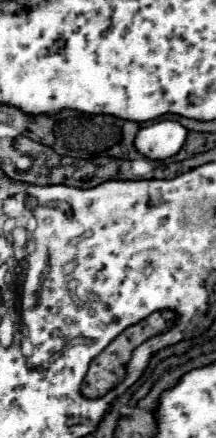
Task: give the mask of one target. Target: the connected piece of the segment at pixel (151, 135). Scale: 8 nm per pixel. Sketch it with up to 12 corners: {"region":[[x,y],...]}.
{"region":[[165,119],[143,127],[135,147],[149,159],[167,159],[187,133]]}

